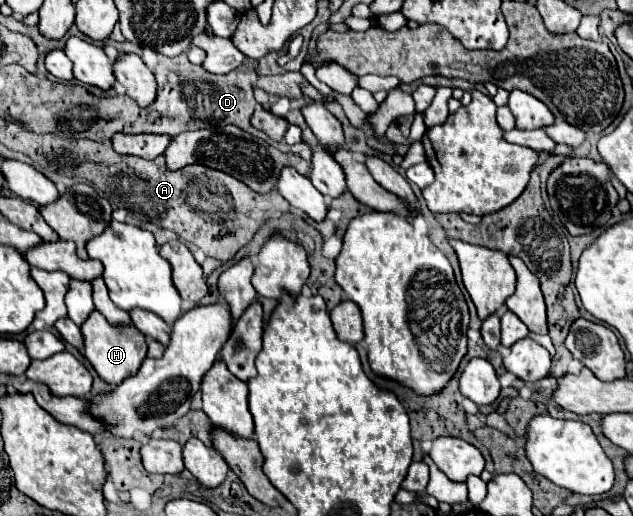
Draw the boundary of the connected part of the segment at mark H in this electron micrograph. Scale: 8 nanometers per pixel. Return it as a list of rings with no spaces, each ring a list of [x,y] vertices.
[[[93,310],[93,314],[85,320],[85,324],[81,326],[81,332],[85,340],[85,358],[91,362],[99,378],[105,380],[109,386],[117,386],[121,380],[135,374],[141,362],[145,360],[145,354],[147,354],[145,336],[139,330],[133,330],[133,334],[121,334],[121,330],[113,330],[113,326],[109,326],[105,318],[97,314],[97,310]]]

